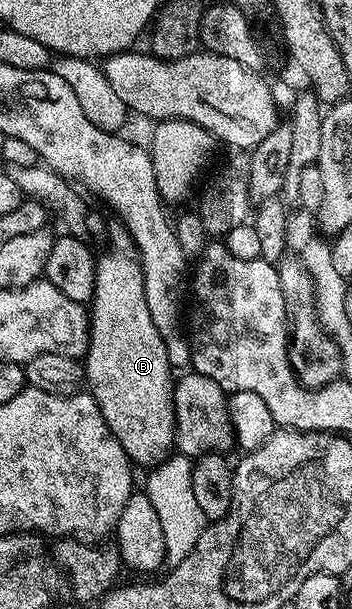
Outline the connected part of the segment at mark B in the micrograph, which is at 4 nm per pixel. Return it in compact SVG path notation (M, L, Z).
M115 225L108 231L108 251L99 252L96 261L96 284L90 304L90 322L88 325L88 353L82 360L87 386L95 399L106 425L122 445L133 464L141 463L144 469L151 469L173 454L176 442L176 414L172 389L174 369L168 363L166 345L162 333L150 317L146 301L146 289L140 264L140 252L132 240L127 227Z

